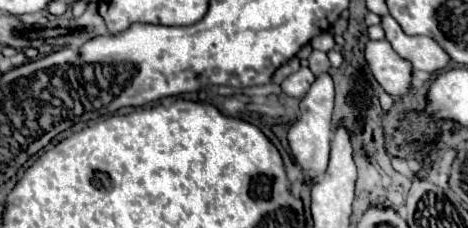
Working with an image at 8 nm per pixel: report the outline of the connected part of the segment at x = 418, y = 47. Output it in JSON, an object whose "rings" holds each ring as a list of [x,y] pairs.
{"rings":[[[383,17],[383,29],[387,41],[393,45],[393,49],[403,57],[413,63],[415,69],[427,71],[427,73],[437,73],[439,69],[445,69],[449,65],[449,55],[447,51],[431,37],[421,37],[421,35],[407,35],[401,25],[391,17]]]}

